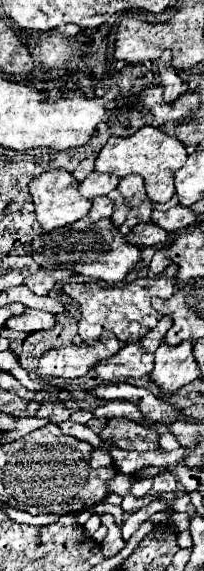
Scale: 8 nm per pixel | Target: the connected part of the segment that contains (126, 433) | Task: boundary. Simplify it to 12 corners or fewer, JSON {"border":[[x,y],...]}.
{"border":[[125,417],[109,419],[101,441],[123,451],[159,449],[159,433]]}

